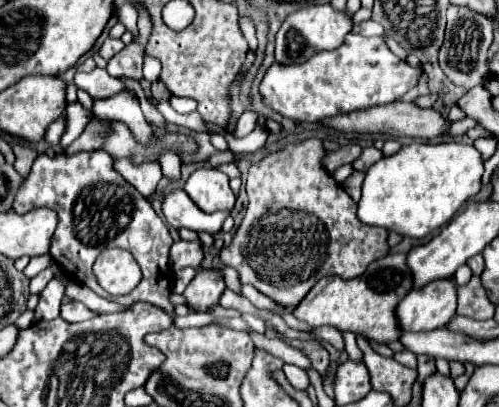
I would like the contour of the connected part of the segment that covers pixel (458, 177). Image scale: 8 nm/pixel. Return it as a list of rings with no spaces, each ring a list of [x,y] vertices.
[[[409,143],[403,145],[395,155],[383,157],[373,167],[367,169],[367,177],[363,181],[363,197],[359,201],[359,219],[365,225],[377,225],[387,231],[395,231],[399,235],[407,237],[425,237],[445,225],[459,207],[481,189],[481,175],[483,175],[483,163],[481,155],[473,145],[465,143],[437,143],[437,145],[425,145],[425,143]]]

